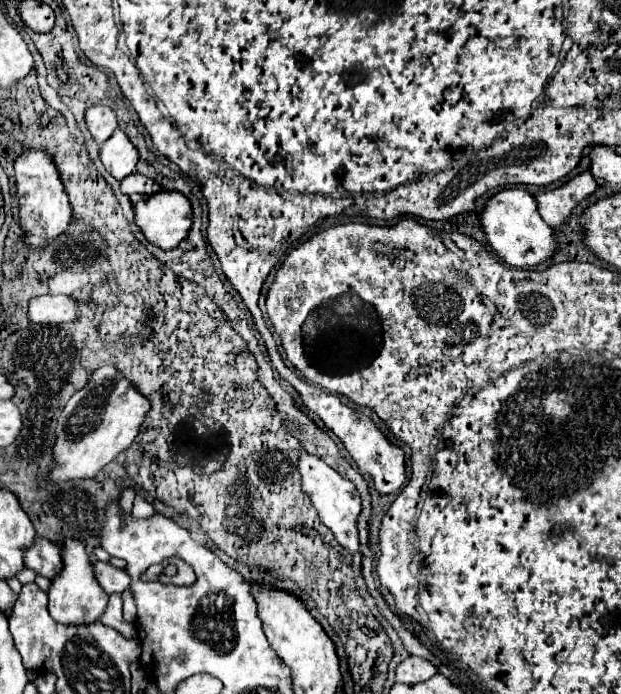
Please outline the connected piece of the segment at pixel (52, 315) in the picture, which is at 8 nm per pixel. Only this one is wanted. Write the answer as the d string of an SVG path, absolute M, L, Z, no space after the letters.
M37 296L29 300L29 312L31 322L37 324L61 324L61 322L73 322L77 318L77 308L71 296Z

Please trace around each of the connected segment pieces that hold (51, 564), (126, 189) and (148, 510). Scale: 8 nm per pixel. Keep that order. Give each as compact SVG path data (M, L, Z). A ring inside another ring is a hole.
M37 538L33 548L29 548L29 552L27 552L25 566L31 568L35 574L53 580L63 570L61 548L49 540Z
M137 172L129 174L127 178L121 180L121 192L127 194L127 196L131 196L131 194L151 194L153 192L151 186L153 186L153 180L149 180L143 174L137 174Z
M137 496L131 514L133 514L135 520L143 520L143 518L151 518L151 516L155 516L155 508L153 508L153 504L149 504L143 496Z

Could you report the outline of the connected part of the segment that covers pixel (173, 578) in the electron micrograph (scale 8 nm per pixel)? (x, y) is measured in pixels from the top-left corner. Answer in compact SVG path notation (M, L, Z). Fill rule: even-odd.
M171 558L171 560L169 560L169 564L161 564L159 568L155 568L155 570L153 570L153 580L159 580L159 582L163 582L163 584L183 586L183 584L191 584L191 582L195 580L195 572L193 572L193 568L191 568L187 562L179 560L179 558ZM165 566L173 568L175 572L165 576L165 574L163 574Z

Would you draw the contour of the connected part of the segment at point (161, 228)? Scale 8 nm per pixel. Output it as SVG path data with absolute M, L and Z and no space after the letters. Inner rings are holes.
M167 190L151 194L135 204L135 224L147 242L161 250L173 250L189 232L189 200L179 192Z

